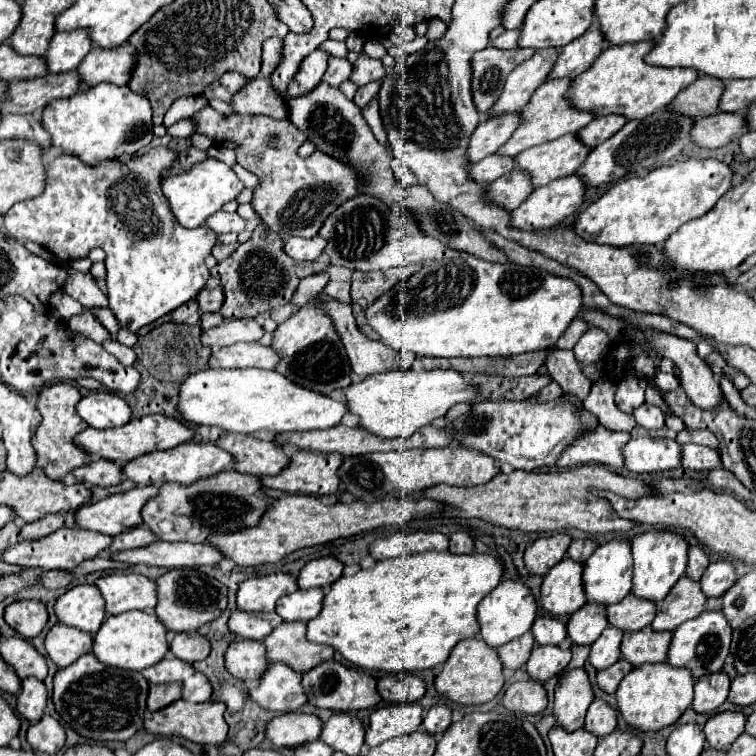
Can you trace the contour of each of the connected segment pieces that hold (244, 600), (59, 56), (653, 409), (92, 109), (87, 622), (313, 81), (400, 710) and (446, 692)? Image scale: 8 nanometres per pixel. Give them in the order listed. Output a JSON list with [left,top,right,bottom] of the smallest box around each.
[[236,572,298,612],[46,28,92,72],[634,404,664,432],[42,84,152,164],[54,584,104,634],[288,50,328,98],[362,704,422,746],[434,638,504,704]]

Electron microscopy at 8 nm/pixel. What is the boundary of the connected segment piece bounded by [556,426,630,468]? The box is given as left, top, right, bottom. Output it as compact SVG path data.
M600 428L600 432L594 432L592 436L578 440L560 460L556 462L560 468L572 468L578 464L606 464L612 468L624 468L624 454L622 448L628 444L630 434L622 432L610 432L608 428Z

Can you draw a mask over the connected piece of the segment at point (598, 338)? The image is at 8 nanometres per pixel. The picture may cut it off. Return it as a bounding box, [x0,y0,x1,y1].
[574,326,610,364]

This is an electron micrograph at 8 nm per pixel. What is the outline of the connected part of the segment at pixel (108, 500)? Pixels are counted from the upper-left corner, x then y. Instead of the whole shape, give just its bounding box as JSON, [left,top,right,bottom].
[76,486,158,536]

